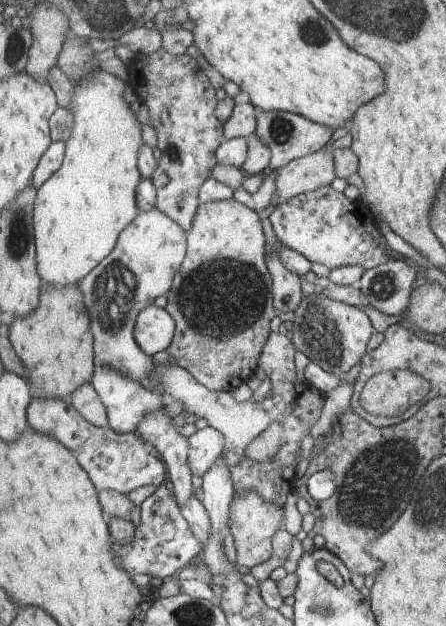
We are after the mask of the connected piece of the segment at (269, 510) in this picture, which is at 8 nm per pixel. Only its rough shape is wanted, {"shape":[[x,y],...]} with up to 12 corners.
{"shape":[[235,494],[230,532],[239,566],[271,559],[283,508]]}

